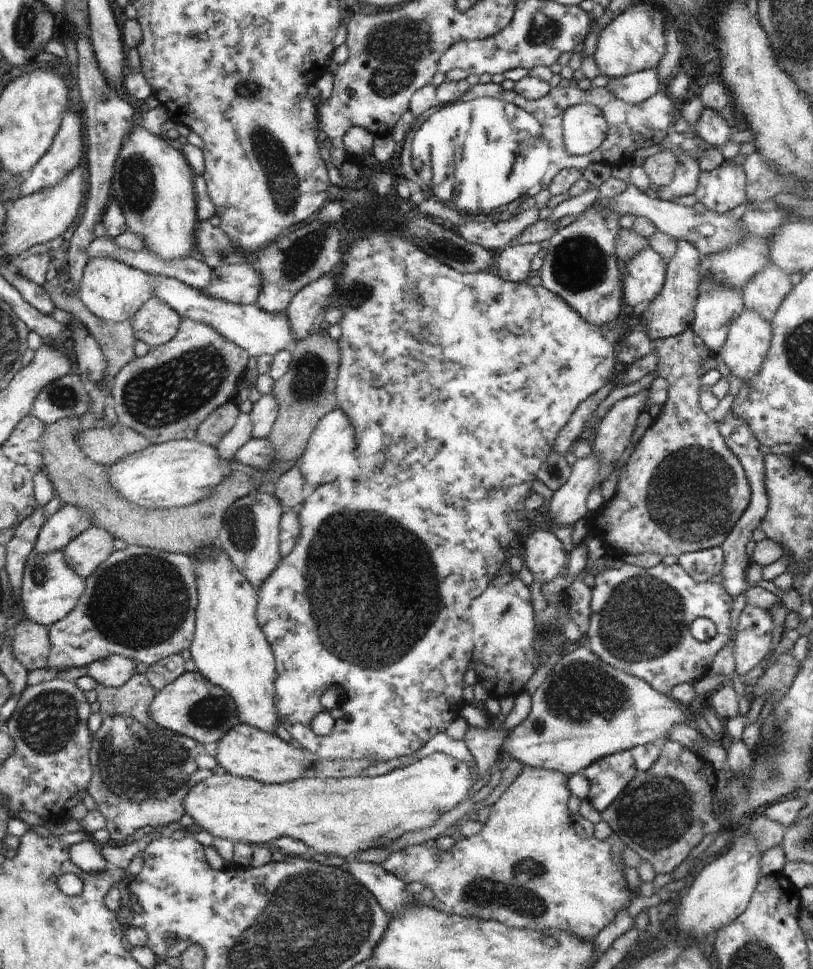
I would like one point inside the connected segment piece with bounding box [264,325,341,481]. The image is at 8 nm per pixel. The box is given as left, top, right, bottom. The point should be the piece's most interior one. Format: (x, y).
(306, 393)

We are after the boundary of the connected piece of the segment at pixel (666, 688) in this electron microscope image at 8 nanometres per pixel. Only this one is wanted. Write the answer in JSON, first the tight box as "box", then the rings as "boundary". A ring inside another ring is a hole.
{"box":[584,549,734,696],"boundary":[[[614,549],[608,550],[606,557],[611,561],[595,577],[595,585],[591,588],[591,621],[584,635],[586,646],[606,664],[645,680],[665,695],[670,696],[676,685],[701,680],[707,675],[714,656],[728,644],[734,634],[734,630],[730,629],[731,593],[721,583],[696,582],[678,562],[673,565],[659,563],[645,569],[626,563]],[[700,617],[710,618],[717,628],[714,638],[705,642],[694,639],[690,633],[690,624]]]}

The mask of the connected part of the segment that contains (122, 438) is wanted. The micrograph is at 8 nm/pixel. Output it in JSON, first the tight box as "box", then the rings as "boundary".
{"box":[77,423,154,468],"boundary":[[[120,423],[104,429],[82,429],[77,443],[88,458],[105,468],[154,445],[139,432]]]}

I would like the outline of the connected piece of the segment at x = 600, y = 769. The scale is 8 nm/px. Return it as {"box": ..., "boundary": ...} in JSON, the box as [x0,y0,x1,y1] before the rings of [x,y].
{"box":[581,750,637,813],"boundary":[[[625,750],[600,758],[581,773],[590,783],[587,801],[600,813],[609,805],[628,783],[637,775],[631,751]]]}

